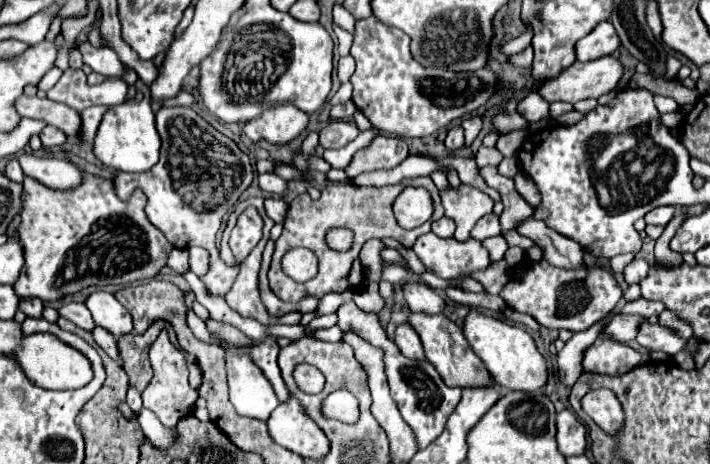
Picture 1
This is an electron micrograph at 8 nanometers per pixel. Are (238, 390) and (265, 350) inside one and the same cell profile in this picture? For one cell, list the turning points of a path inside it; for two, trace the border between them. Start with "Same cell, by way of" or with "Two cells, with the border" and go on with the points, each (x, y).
Two cells, with the border (226, 353), (249, 356), (271, 383), (280, 403)

